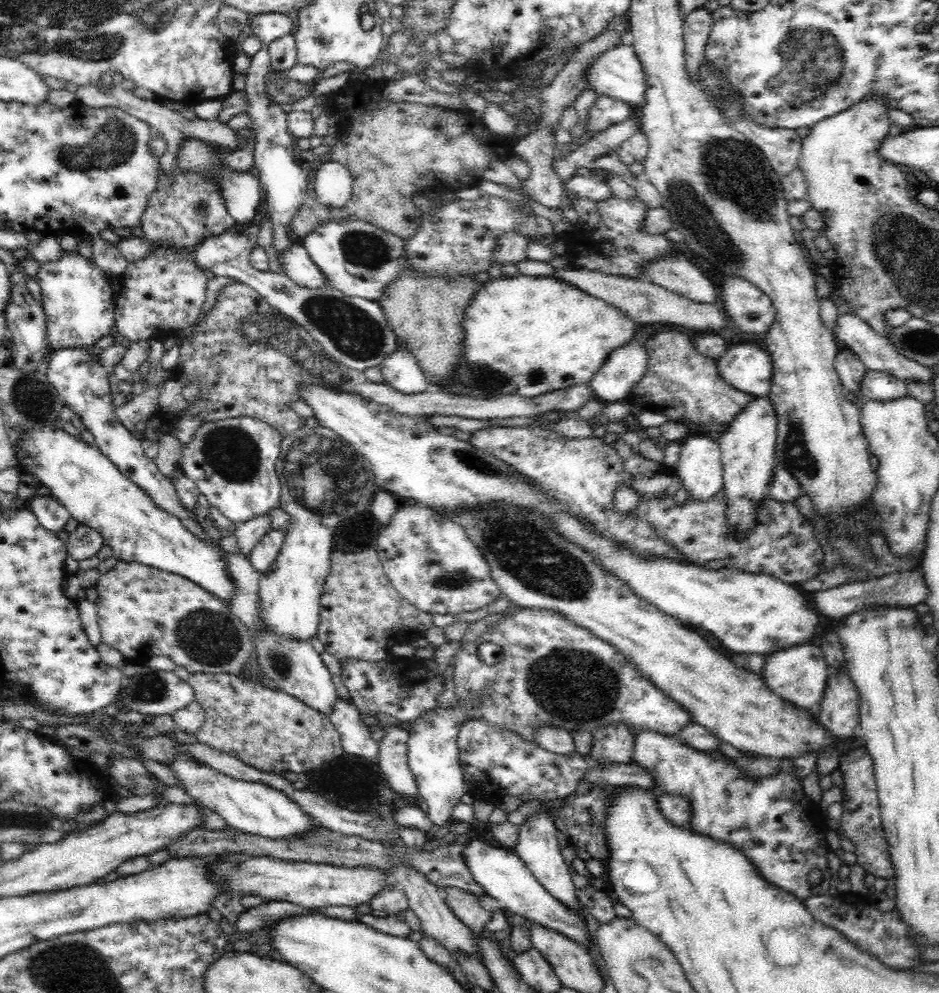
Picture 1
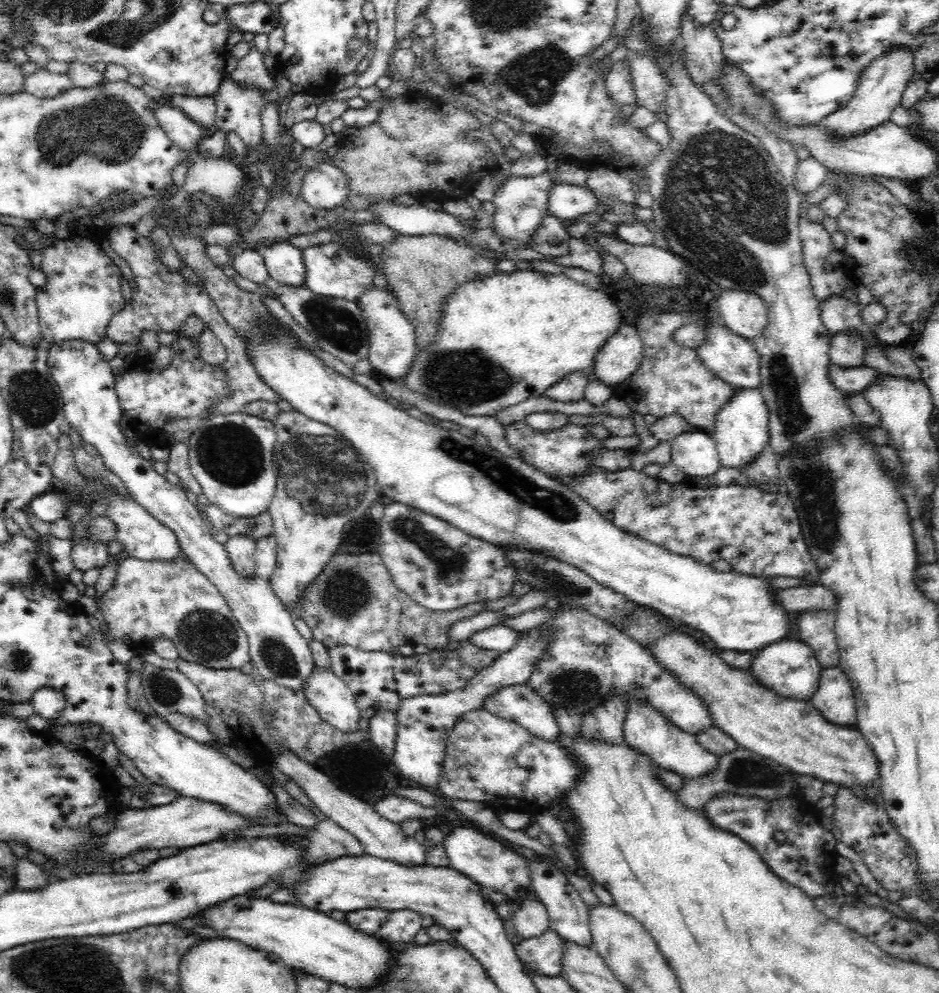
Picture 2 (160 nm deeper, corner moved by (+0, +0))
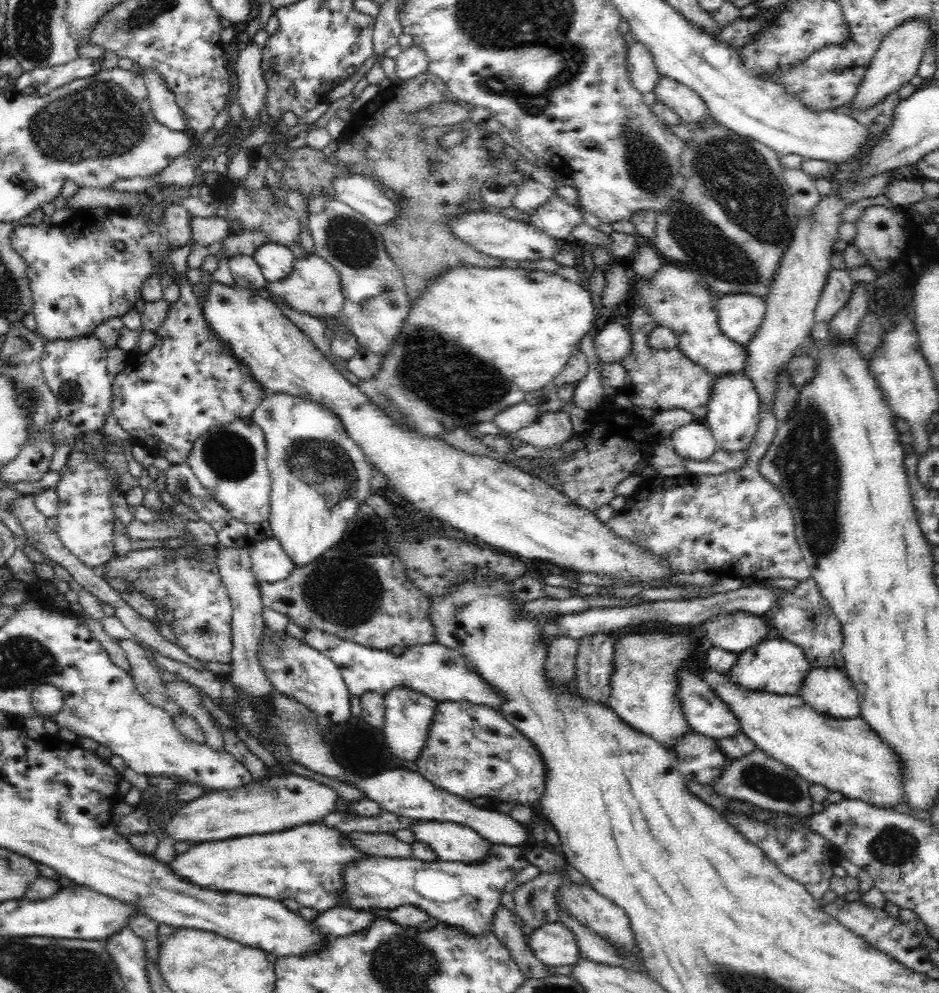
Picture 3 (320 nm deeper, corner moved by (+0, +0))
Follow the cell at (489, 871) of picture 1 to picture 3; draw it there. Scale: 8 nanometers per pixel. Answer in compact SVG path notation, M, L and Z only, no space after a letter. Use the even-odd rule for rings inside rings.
M412 821L409 828L414 841L426 844L436 853L440 861L446 862L463 862L463 864L470 864L470 862L477 862L484 860L488 856L488 848L491 842L485 840L483 836L477 834L468 826L452 822L435 822L435 821Z

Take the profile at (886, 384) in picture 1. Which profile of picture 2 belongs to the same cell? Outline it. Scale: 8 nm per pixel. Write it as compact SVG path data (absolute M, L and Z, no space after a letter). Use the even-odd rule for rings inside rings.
M828 362L828 379L834 383L836 389L843 392L861 393L864 386L868 386L879 372L876 369L862 366L838 366L835 362Z

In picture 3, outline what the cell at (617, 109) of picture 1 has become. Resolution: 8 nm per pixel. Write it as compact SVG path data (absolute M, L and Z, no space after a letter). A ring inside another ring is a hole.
M634 42L629 46L627 66L630 72L628 74L629 82L642 94L652 91L659 78L663 77L657 72L658 68L653 62L651 51L639 42Z

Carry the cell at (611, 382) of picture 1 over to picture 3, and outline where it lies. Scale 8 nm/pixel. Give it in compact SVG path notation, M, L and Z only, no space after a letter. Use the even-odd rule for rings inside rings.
M616 321L606 322L594 336L593 341L596 355L604 362L618 362L631 350L629 330Z

